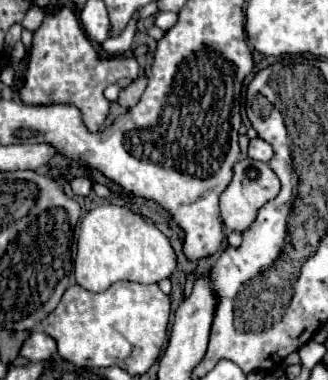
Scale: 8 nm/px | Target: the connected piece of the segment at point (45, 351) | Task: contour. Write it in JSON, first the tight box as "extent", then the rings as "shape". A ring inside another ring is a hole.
{"extent":[19,330,55,362],"shape":[[[33,330],[29,334],[29,338],[23,342],[19,354],[23,358],[27,358],[29,362],[41,362],[47,360],[55,354],[55,340],[51,336],[47,336],[41,330]]]}

